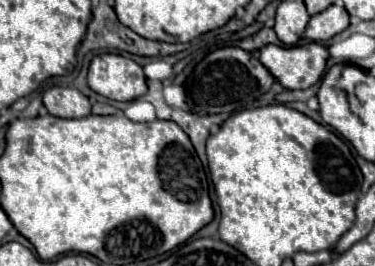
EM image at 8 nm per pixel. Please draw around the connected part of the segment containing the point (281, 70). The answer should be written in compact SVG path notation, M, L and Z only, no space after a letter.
M318 42L302 46L270 44L260 50L260 62L288 90L302 90L316 84L326 70L326 60L328 48Z

